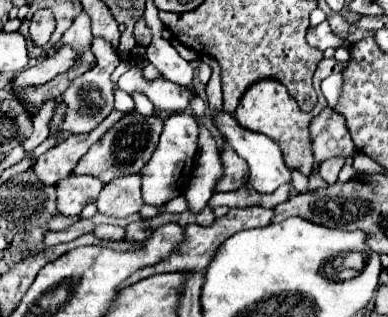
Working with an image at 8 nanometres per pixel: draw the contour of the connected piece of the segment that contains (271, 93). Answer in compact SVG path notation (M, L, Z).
M334 58L330 60L322 60L316 68L314 74L314 88L318 92L318 104L314 106L314 110L310 112L302 112L296 104L296 100L292 100L292 96L288 96L286 88L282 84L276 84L276 80L260 80L260 84L252 84L252 88L248 88L248 92L242 96L238 108L236 108L236 122L250 130L250 132L260 132L270 136L274 142L280 144L282 148L282 156L284 156L284 164L288 170L298 170L304 176L310 176L312 170L312 150L310 150L310 132L308 132L308 124L314 116L318 116L324 108L326 108L326 100L320 92L320 82L324 78L328 78L334 72L344 72L346 64L336 62Z

